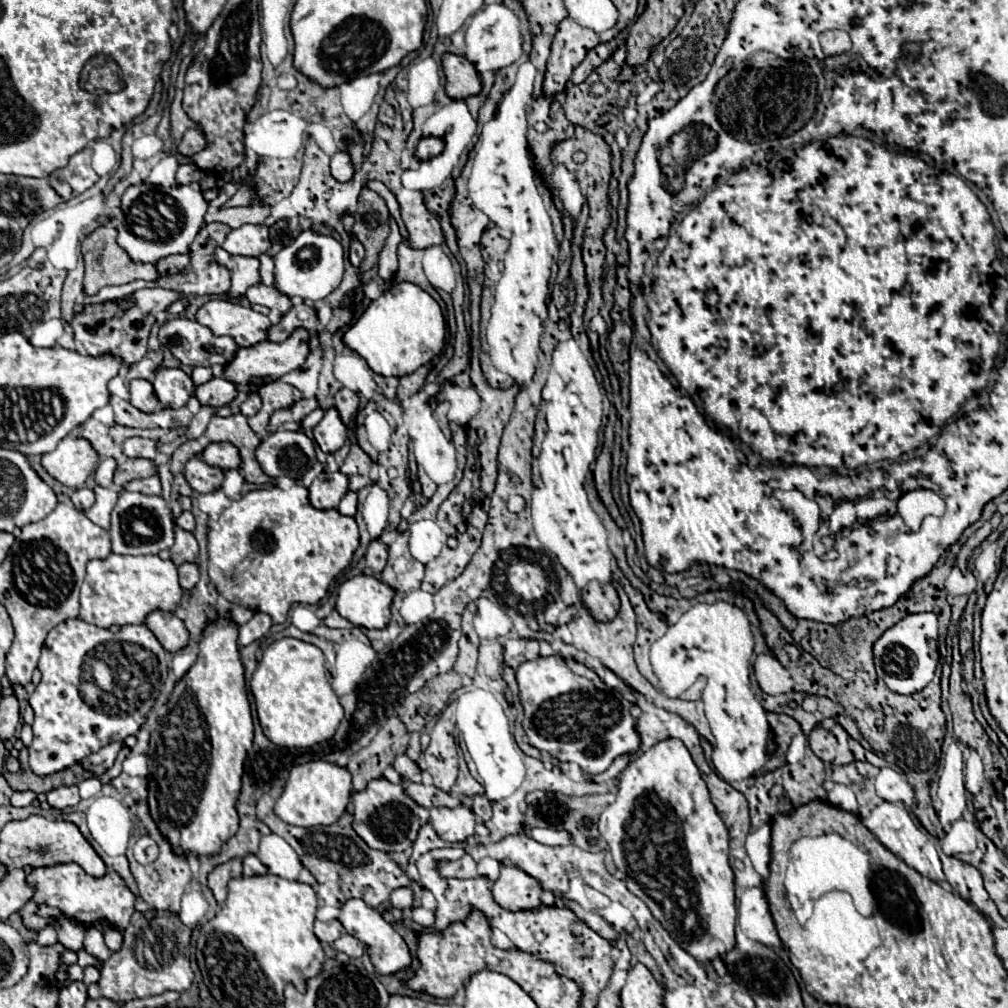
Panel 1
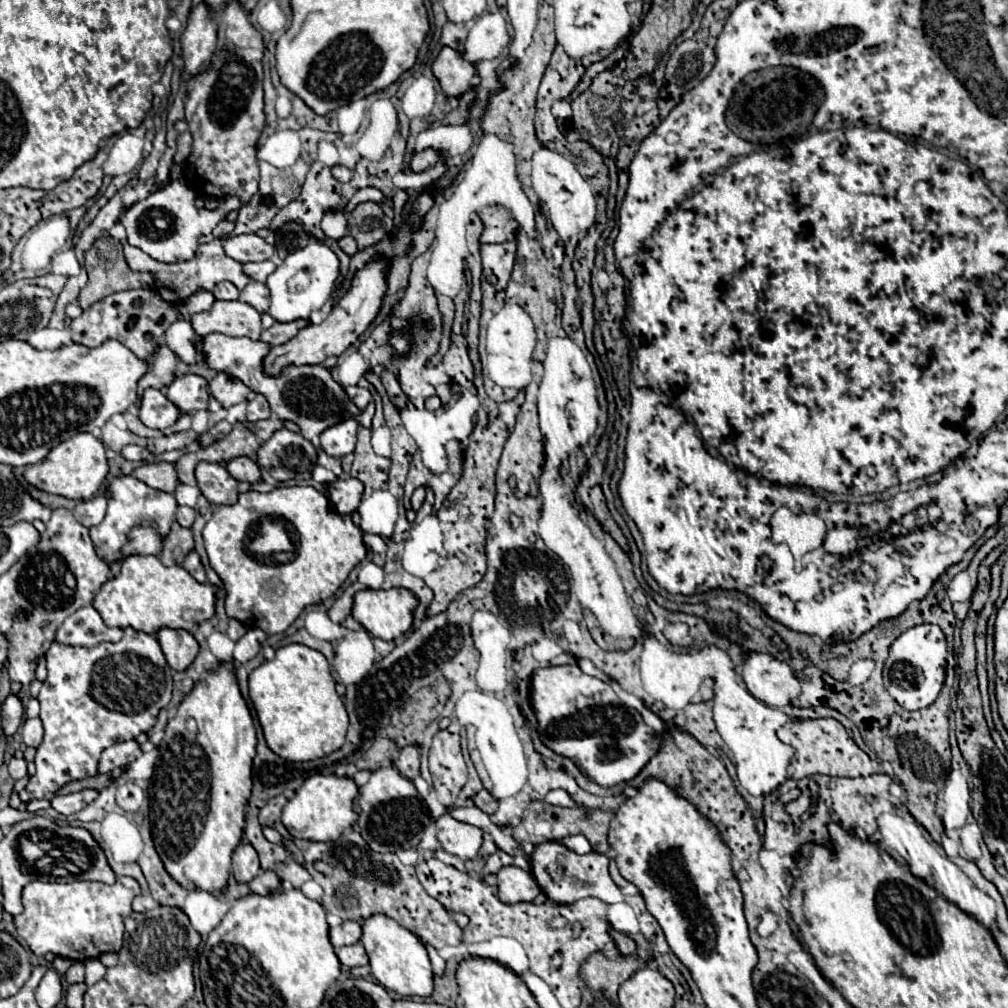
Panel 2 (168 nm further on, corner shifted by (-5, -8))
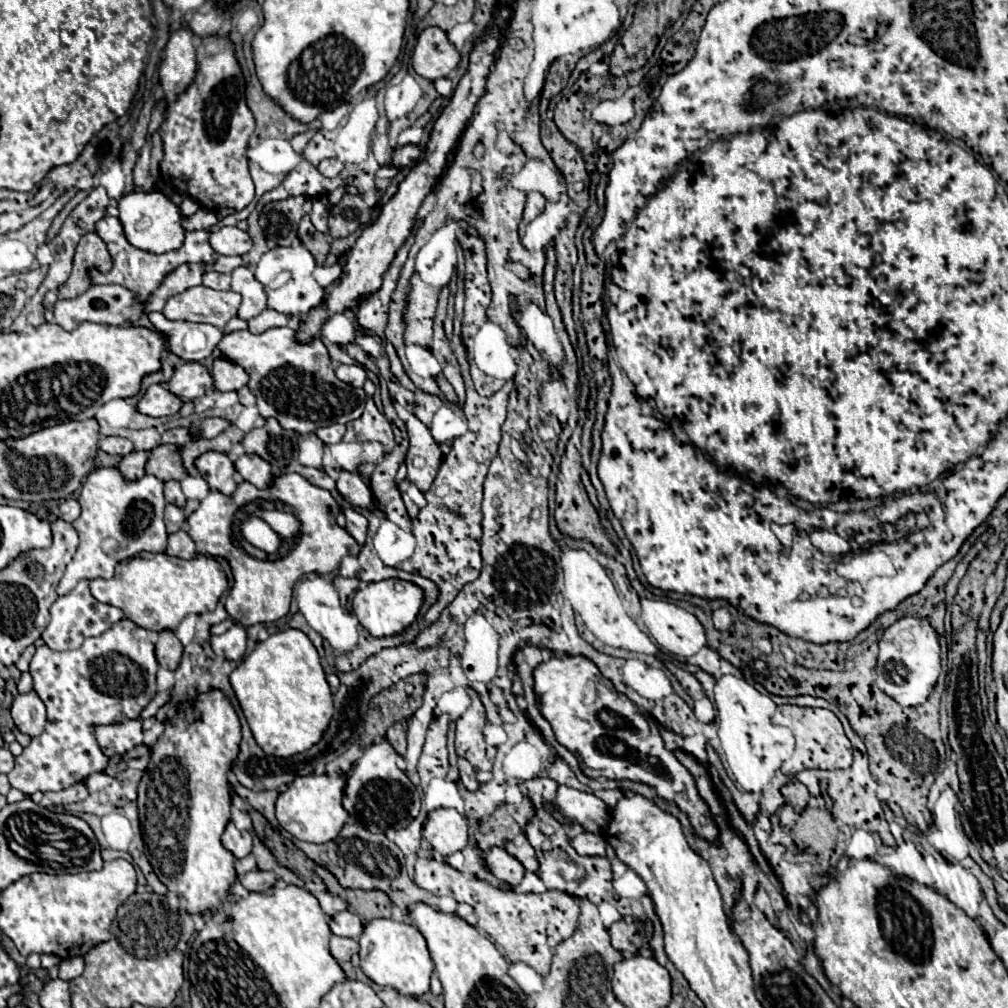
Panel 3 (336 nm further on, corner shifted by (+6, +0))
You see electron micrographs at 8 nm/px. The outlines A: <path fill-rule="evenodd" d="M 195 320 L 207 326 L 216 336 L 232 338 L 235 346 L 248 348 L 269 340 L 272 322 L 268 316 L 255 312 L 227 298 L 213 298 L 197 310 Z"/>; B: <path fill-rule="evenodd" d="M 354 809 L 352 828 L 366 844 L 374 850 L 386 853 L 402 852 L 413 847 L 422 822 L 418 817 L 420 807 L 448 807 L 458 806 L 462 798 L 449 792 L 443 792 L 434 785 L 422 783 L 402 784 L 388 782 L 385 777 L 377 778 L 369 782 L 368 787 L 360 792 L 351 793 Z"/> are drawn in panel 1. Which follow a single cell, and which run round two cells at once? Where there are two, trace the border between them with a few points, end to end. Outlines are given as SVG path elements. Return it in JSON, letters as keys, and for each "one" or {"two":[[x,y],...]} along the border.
{"A":"one","B":{"two":[[402,784],[402,790],[419,805]]}}

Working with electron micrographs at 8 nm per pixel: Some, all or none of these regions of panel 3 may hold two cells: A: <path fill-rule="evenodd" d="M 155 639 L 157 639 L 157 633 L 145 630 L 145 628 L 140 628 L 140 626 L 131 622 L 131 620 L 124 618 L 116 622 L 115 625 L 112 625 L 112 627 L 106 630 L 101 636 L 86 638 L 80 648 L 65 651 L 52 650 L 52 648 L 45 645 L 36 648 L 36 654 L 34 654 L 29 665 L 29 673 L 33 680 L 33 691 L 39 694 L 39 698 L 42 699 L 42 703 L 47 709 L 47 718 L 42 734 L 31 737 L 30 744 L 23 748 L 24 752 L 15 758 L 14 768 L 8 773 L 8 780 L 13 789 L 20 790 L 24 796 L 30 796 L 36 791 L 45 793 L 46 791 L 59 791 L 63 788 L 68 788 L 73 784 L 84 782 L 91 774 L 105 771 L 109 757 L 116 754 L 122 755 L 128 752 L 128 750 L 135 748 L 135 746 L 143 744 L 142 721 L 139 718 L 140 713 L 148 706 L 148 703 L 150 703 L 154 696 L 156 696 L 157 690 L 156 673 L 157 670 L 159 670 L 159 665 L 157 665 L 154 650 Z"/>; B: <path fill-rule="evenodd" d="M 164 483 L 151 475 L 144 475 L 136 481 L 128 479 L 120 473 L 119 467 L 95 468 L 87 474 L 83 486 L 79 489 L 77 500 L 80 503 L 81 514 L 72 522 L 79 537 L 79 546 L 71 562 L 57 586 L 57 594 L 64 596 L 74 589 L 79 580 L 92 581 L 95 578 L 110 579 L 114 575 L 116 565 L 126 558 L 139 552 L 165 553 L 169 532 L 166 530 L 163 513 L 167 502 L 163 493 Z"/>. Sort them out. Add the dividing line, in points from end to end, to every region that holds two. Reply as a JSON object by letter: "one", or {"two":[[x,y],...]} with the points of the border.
{"A":{"two":[[139,718],[99,725],[95,729],[98,747],[108,757]]},"B":"one"}

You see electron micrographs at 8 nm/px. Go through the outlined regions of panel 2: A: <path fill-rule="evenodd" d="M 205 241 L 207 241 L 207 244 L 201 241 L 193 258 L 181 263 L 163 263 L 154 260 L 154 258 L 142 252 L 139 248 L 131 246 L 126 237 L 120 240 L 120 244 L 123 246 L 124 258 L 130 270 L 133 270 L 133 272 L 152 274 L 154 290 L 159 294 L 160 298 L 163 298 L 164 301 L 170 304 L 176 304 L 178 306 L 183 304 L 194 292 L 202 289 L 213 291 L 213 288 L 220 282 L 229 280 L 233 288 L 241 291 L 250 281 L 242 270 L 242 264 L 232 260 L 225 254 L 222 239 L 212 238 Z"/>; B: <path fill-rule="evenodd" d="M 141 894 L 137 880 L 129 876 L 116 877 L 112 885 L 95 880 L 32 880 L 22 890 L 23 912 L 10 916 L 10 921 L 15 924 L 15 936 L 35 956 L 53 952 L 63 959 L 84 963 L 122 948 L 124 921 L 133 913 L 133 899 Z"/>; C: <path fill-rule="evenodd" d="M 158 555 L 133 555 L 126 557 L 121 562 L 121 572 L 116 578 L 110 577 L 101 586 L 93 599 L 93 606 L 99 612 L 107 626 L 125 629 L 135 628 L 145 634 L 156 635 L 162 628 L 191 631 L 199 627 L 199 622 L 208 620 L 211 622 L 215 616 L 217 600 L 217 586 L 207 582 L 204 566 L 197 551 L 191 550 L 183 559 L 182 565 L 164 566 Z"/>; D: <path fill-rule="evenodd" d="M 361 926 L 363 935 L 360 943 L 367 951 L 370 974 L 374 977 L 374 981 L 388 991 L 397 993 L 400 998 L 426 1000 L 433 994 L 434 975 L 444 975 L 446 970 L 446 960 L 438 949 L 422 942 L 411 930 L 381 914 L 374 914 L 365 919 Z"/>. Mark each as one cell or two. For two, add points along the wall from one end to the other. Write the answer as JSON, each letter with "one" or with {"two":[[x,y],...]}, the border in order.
{"A":"one","B":"one","C":{"two":[[181,567],[184,567],[198,581],[206,581]]},"D":{"two":[[424,942],[424,949],[427,952],[434,974]]}}

